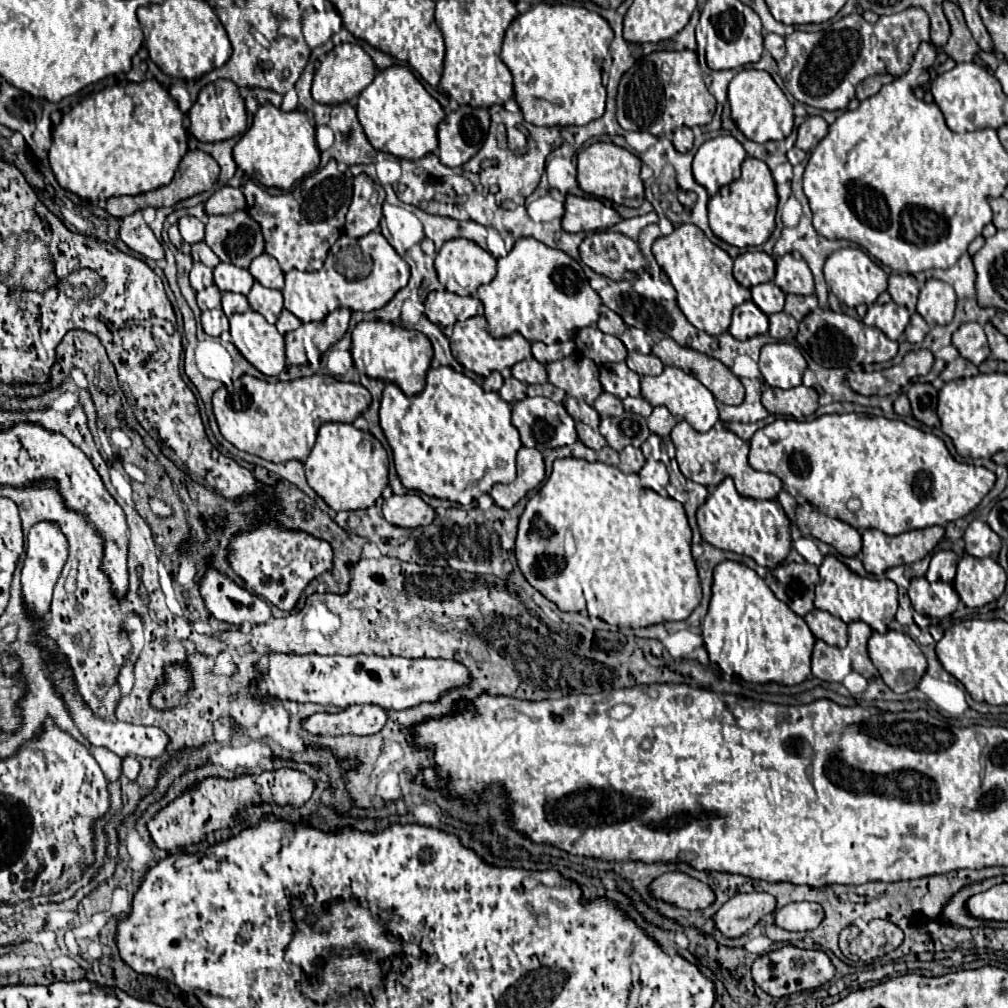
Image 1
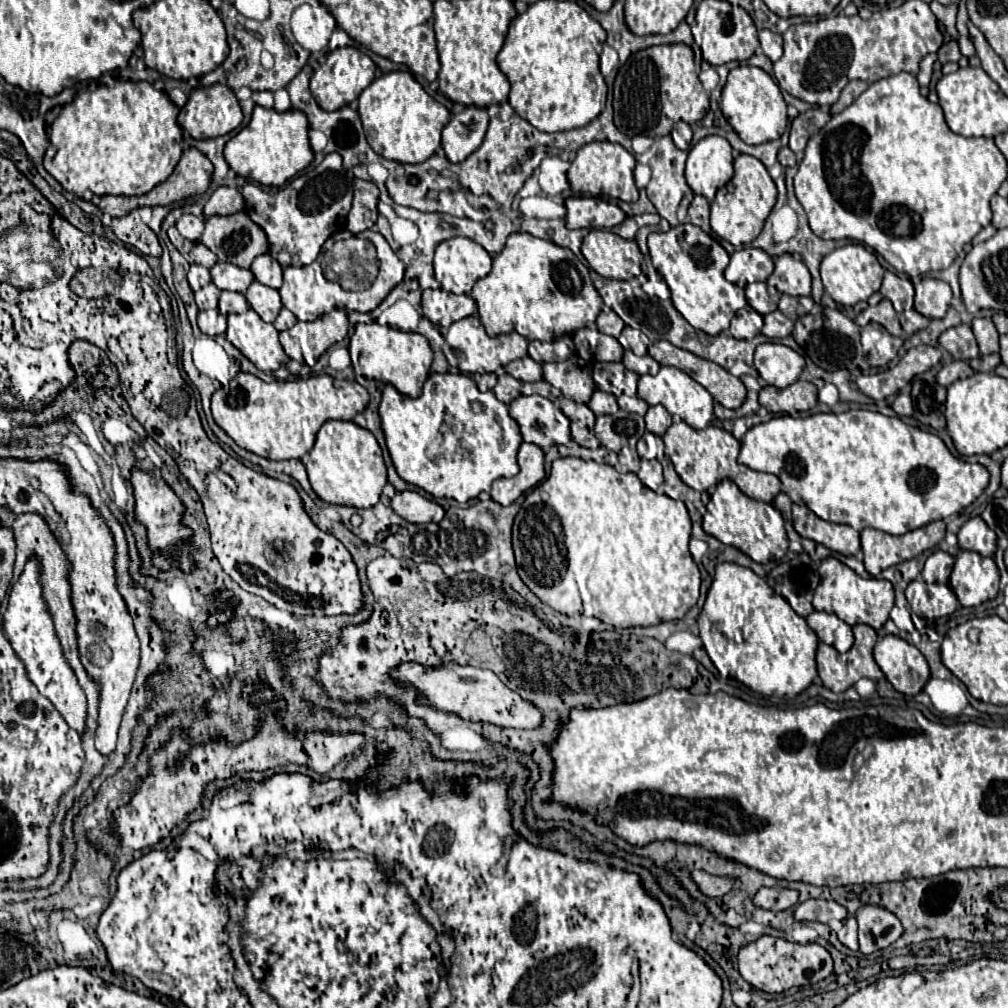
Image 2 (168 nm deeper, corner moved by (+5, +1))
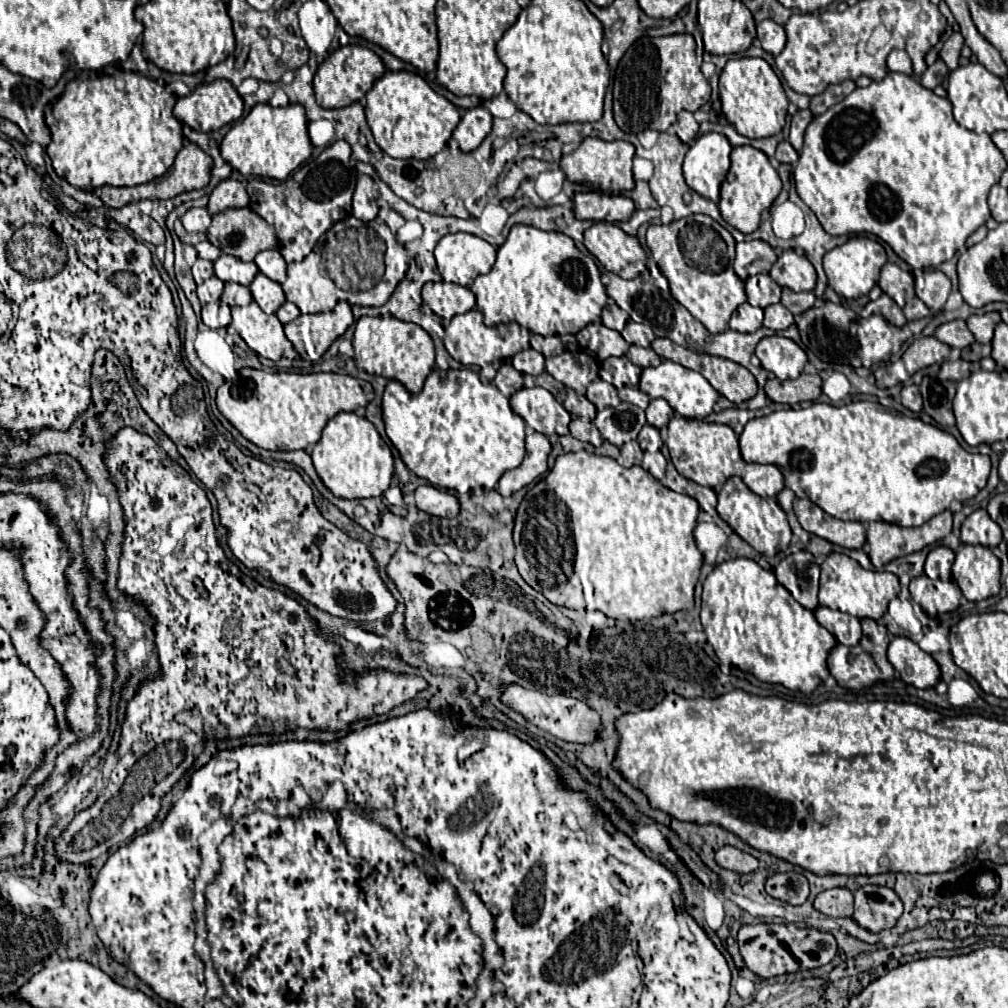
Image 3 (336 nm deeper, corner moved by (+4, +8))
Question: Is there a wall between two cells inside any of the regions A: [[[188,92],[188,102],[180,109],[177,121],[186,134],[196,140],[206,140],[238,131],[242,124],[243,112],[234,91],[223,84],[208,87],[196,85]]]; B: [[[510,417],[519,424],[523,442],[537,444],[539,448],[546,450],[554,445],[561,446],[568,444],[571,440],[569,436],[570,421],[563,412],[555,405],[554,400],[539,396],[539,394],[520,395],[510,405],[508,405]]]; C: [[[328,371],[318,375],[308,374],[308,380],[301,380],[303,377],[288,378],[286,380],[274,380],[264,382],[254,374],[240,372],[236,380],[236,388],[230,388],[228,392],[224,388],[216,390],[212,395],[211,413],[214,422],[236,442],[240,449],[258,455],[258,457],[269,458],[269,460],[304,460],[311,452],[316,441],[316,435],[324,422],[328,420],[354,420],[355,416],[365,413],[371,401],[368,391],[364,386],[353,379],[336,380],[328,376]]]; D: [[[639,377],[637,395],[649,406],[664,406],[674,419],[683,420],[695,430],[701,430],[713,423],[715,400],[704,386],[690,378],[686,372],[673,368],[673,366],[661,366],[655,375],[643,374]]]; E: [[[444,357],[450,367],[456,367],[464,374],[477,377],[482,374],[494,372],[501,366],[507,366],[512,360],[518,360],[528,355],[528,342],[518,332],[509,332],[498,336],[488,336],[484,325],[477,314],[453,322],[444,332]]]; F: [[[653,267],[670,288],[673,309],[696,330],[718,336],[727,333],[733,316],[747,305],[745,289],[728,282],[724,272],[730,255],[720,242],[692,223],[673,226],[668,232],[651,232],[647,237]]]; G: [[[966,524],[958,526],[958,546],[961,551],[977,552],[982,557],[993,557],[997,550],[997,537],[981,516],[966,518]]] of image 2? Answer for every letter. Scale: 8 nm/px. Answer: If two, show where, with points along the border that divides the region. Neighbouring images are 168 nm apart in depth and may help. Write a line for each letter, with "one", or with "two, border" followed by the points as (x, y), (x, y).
A: one
B: one
C: one
D: one
E: one
F: one
G: one

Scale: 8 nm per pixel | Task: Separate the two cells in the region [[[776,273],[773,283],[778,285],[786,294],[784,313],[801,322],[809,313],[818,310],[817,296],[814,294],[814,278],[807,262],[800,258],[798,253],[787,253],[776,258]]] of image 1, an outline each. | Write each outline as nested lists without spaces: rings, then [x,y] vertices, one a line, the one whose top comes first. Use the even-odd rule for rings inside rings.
[[[787,253],[776,258],[776,273],[773,283],[785,294],[814,294],[814,278],[807,262],[798,253]]]
[[[786,294],[784,313],[794,317],[797,322],[801,322],[809,313],[818,309],[818,300],[815,294],[806,296]]]

